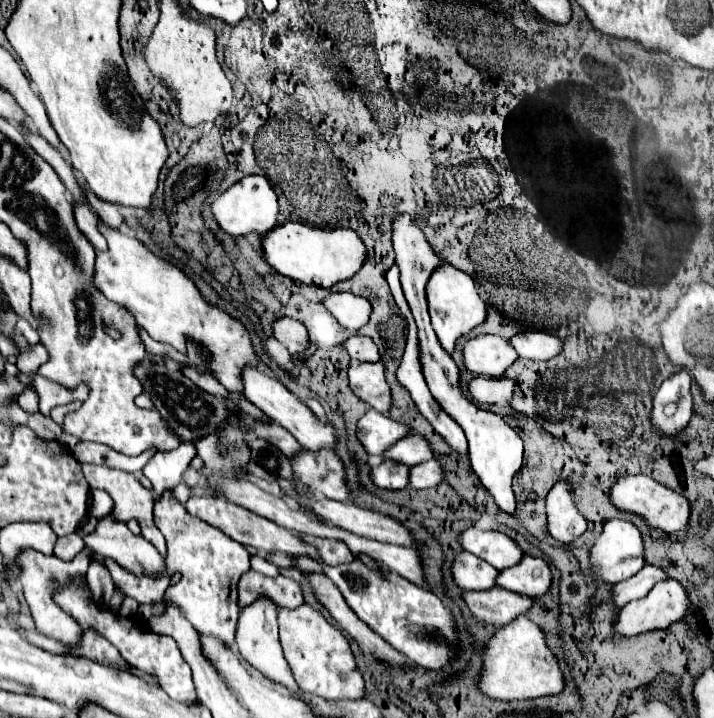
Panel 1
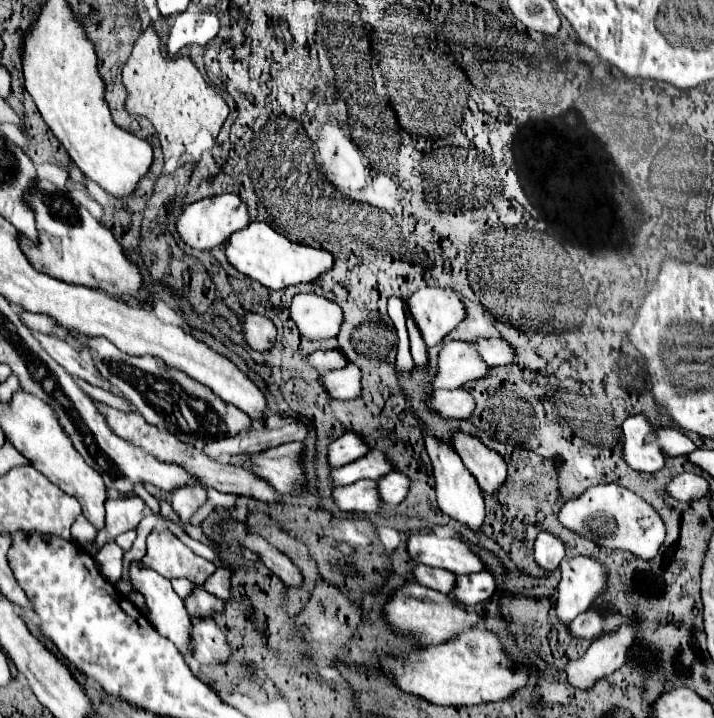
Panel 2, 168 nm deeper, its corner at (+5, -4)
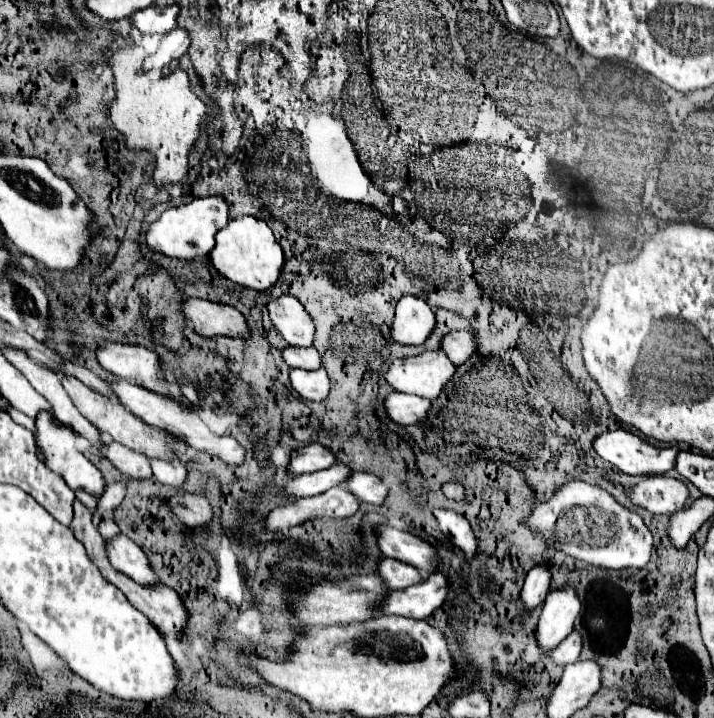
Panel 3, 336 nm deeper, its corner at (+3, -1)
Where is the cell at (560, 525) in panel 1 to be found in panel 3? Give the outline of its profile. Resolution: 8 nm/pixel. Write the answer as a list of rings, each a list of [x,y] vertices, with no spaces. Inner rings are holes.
[[[537,565],[529,571],[527,579],[525,579],[525,585],[523,585],[523,591],[521,591],[521,611],[525,615],[533,613],[547,597],[547,591],[549,591],[549,583],[551,583],[551,571],[547,565]]]

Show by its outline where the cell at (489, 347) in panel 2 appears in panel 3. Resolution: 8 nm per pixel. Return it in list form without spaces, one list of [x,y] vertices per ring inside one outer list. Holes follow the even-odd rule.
[[[451,331],[451,333],[443,335],[439,349],[455,365],[461,365],[469,357],[477,355],[477,343],[475,343],[475,339],[473,339],[473,335],[469,331]]]

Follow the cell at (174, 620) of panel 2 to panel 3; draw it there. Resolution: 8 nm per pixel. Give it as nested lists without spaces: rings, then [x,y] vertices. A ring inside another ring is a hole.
[[[119,533],[111,539],[105,539],[105,549],[107,549],[109,563],[117,571],[125,573],[127,577],[135,579],[141,585],[157,583],[157,577],[149,565],[149,559],[145,557],[145,553],[141,553],[141,547],[133,543],[127,535]]]

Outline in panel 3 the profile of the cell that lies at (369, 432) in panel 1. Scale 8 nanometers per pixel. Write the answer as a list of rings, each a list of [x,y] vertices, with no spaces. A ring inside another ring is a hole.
[[[319,443],[305,445],[301,449],[291,451],[291,461],[289,461],[289,473],[291,475],[305,475],[305,473],[315,473],[329,469],[335,463],[335,455],[327,451]]]

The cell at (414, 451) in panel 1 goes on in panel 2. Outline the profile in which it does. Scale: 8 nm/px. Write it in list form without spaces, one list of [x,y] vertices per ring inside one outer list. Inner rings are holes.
[[[371,450],[367,456],[347,464],[347,466],[341,466],[341,468],[335,468],[333,470],[333,484],[337,486],[345,486],[345,484],[353,484],[357,480],[363,480],[363,478],[373,478],[373,480],[379,480],[383,478],[387,472],[393,472],[395,470],[395,464],[393,460],[383,452],[383,450]]]

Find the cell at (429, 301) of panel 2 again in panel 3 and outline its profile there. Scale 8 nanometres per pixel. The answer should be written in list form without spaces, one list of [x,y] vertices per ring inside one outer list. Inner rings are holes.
[[[403,297],[391,325],[391,341],[399,345],[421,345],[435,329],[435,313],[423,299]]]

